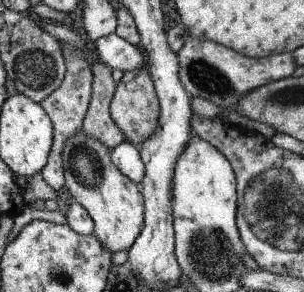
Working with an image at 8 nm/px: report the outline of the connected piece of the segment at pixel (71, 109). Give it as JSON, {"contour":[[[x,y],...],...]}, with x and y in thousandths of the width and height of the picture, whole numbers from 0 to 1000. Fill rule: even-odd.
{"contour":[[[211,137],[184,140],[191,140],[207,199],[214,202],[214,247],[197,291],[128,349],[132,366],[151,384],[158,408],[168,414],[174,449],[155,555],[132,599],[138,616],[151,623],[151,634],[181,658],[214,634],[201,517],[220,473],[266,442],[266,421],[299,329],[299,277],[306,267],[299,226],[283,212],[289,205],[286,182],[273,192],[263,171],[237,164]]]}

